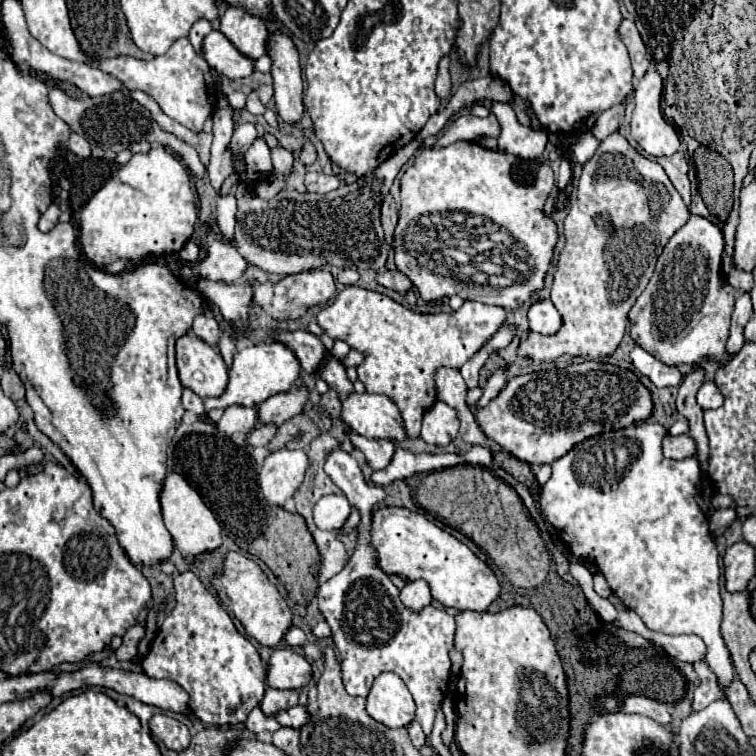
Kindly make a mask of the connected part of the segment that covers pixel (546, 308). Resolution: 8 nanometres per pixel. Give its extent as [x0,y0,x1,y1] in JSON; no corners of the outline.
[529,299,561,335]

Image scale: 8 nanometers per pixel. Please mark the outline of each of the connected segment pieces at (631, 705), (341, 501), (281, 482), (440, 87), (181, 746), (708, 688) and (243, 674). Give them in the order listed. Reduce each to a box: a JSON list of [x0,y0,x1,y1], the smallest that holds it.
[[623,695,671,725],[313,495,351,531],[259,449,307,507],[435,57,451,101],[149,715,191,751],[693,661,723,711],[141,571,265,725]]

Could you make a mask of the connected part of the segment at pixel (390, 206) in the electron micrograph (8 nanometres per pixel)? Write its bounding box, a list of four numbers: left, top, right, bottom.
[381,195,397,245]

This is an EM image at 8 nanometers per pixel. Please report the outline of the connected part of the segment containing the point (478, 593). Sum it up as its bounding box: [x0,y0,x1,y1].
[371,507,499,611]

